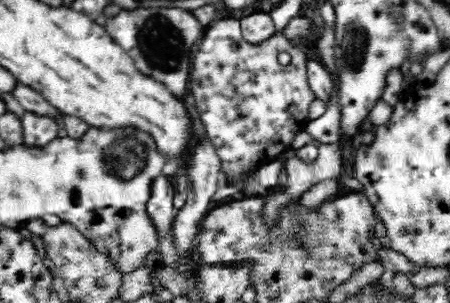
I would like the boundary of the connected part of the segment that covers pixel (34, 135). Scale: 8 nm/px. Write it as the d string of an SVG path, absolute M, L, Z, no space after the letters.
M25 111L22 117L22 127L25 135L24 145L45 146L58 137L61 125L51 114Z

